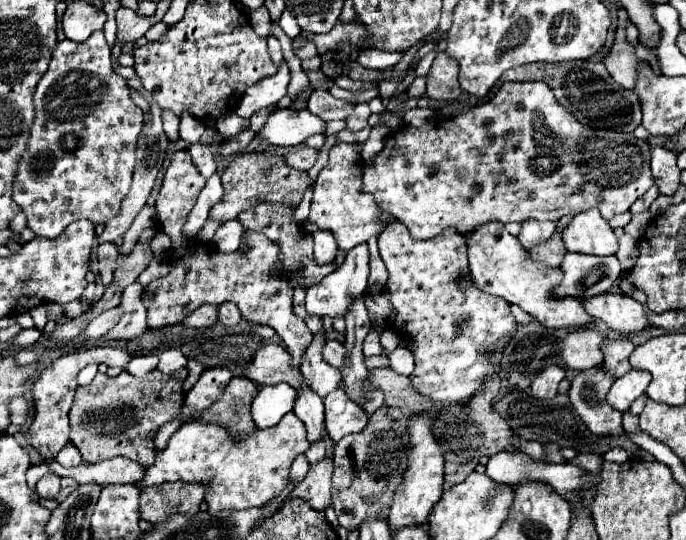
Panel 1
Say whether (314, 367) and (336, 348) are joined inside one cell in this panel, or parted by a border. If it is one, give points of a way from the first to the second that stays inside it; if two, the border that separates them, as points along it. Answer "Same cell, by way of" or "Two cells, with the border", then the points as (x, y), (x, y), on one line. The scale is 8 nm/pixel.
Two cells, with the border (326, 340), (322, 351), (323, 360), (325, 362), (328, 362), (331, 366), (340, 369)

